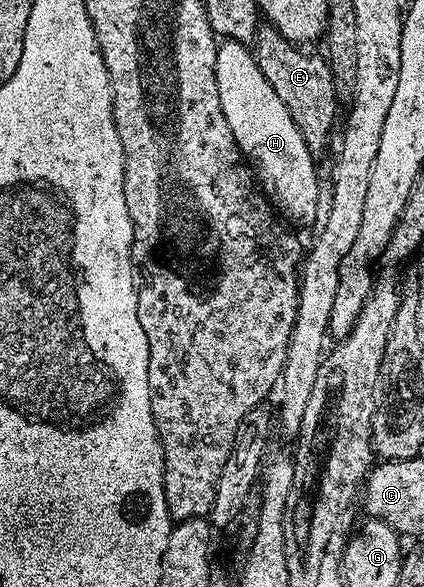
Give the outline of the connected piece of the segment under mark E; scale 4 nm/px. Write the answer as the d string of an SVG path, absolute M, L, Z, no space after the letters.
M263 23L257 34L254 35L252 45L254 60L260 66L260 74L268 78L272 90L284 106L288 106L288 114L292 114L292 122L300 130L304 142L310 147L310 153L316 158L330 144L330 135L334 132L334 115L340 109L340 101L336 94L336 86L332 82L332 70L325 57L314 50L293 44L280 30Z

